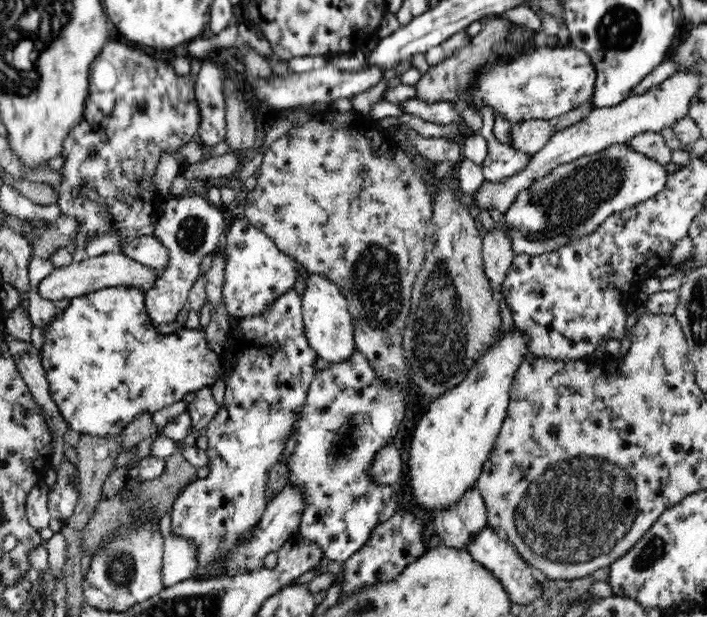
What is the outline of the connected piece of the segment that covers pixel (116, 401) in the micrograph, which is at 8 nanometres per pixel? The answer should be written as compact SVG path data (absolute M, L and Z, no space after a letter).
M116 286L96 290L90 294L74 297L59 306L58 313L45 327L45 342L40 350L42 365L46 371L46 378L49 384L50 395L54 403L60 409L60 413L68 422L69 428L80 436L98 436L99 438L119 438L122 430L138 416L138 414L154 414L162 408L167 408L176 402L182 401L186 394L195 392L202 388L212 386L213 383L223 374L220 355L210 350L206 342L205 331L202 329L181 328L168 334L159 333L154 327L155 323L150 320L144 300L145 293L137 286Z

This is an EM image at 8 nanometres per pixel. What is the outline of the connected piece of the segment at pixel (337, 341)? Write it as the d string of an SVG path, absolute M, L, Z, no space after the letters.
M316 273L305 274L305 277L306 288L301 303L306 339L318 357L332 364L345 361L356 350L348 303L332 279Z

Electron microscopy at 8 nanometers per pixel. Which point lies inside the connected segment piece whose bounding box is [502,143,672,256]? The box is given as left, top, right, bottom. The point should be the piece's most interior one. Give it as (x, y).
(573, 199)

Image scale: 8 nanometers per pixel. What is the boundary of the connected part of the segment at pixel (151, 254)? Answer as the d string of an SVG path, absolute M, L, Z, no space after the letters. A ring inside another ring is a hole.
M152 235L138 236L132 242L121 244L118 252L132 257L143 265L159 270L165 269L168 264L168 249Z

